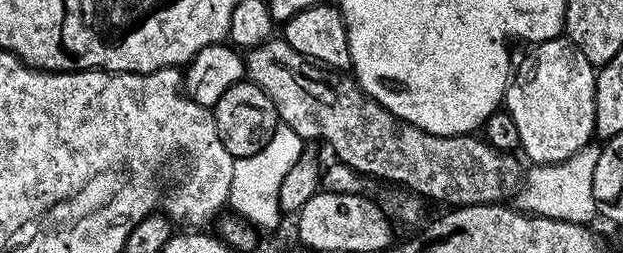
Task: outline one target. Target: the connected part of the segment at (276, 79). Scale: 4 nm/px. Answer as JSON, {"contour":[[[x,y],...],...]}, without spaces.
{"contour":[[[284,39],[264,41],[248,50],[244,58],[248,80],[267,91],[267,99],[275,103],[284,128],[286,125],[305,141],[322,137],[333,148],[337,156],[334,158],[340,164],[351,166],[366,178],[398,181],[418,198],[430,197],[433,201],[442,201],[445,207],[505,203],[521,187],[523,168],[513,153],[493,149],[477,135],[431,135],[426,129],[399,120],[360,88],[340,93],[316,64],[306,61]]]}

